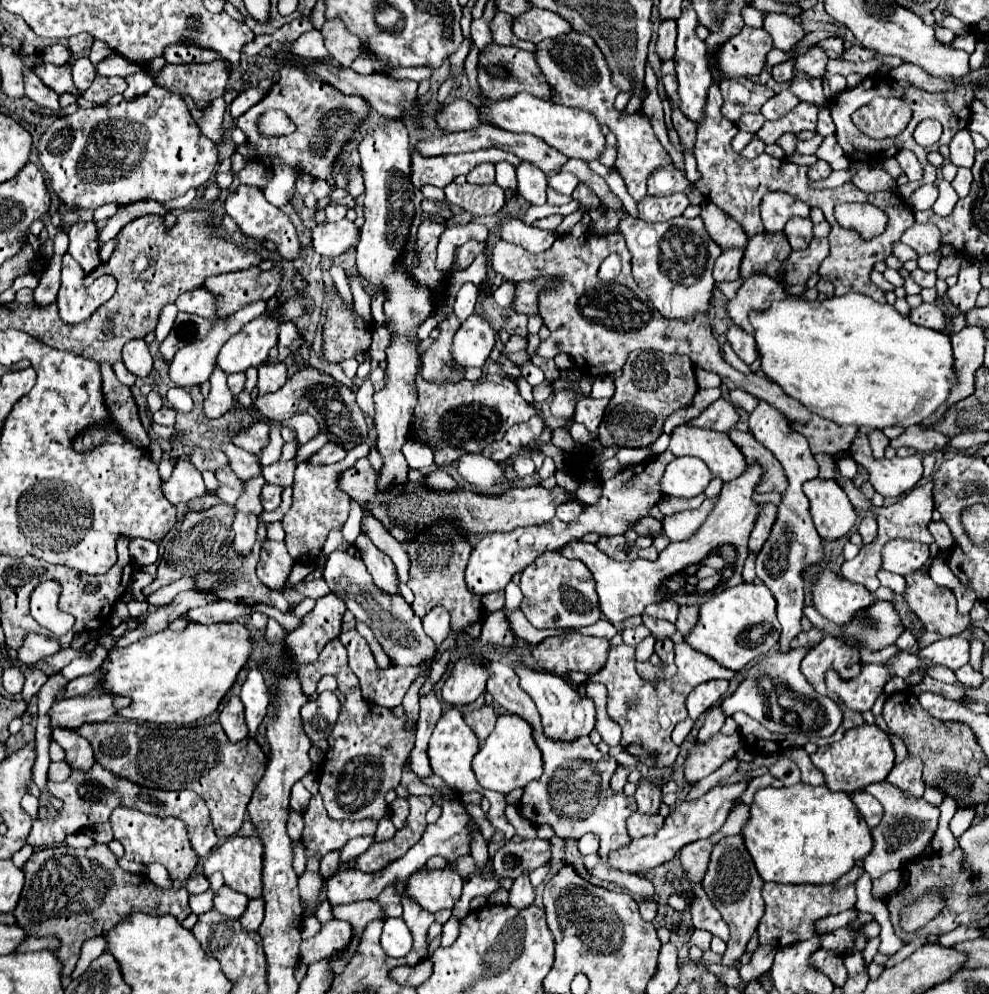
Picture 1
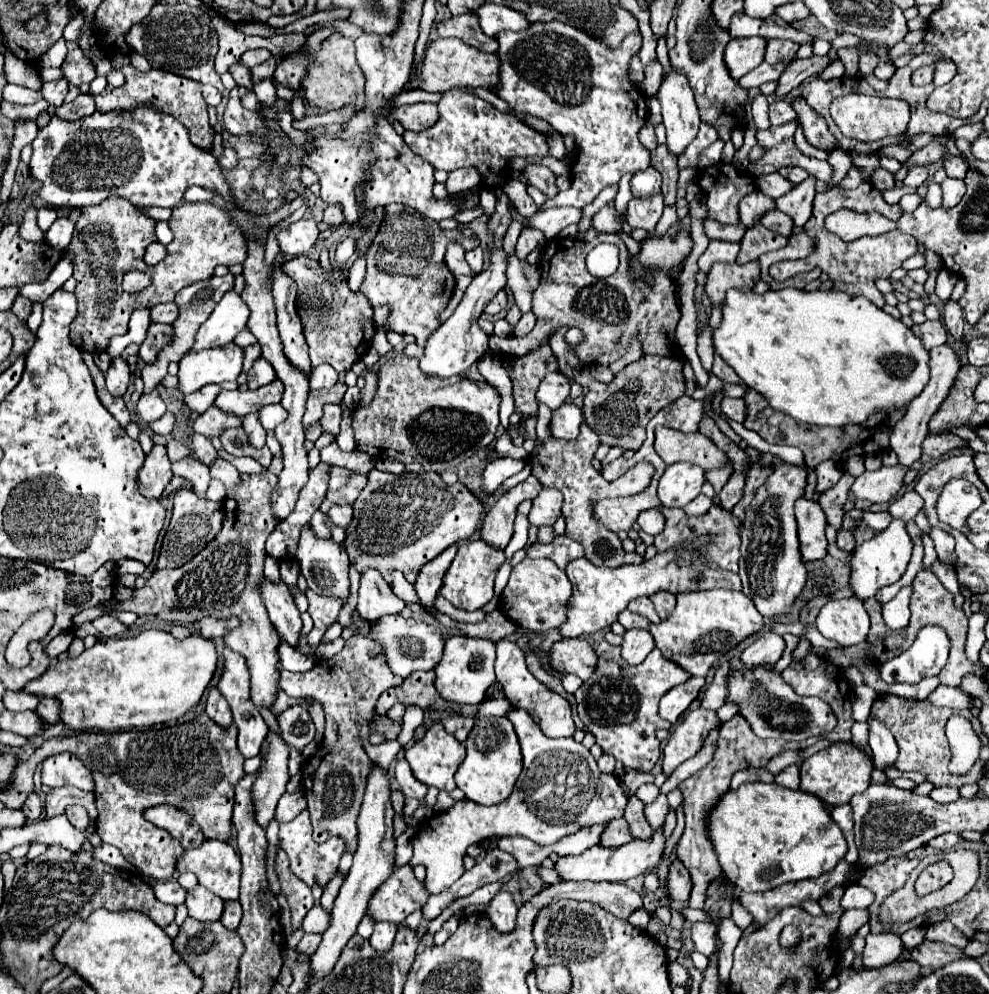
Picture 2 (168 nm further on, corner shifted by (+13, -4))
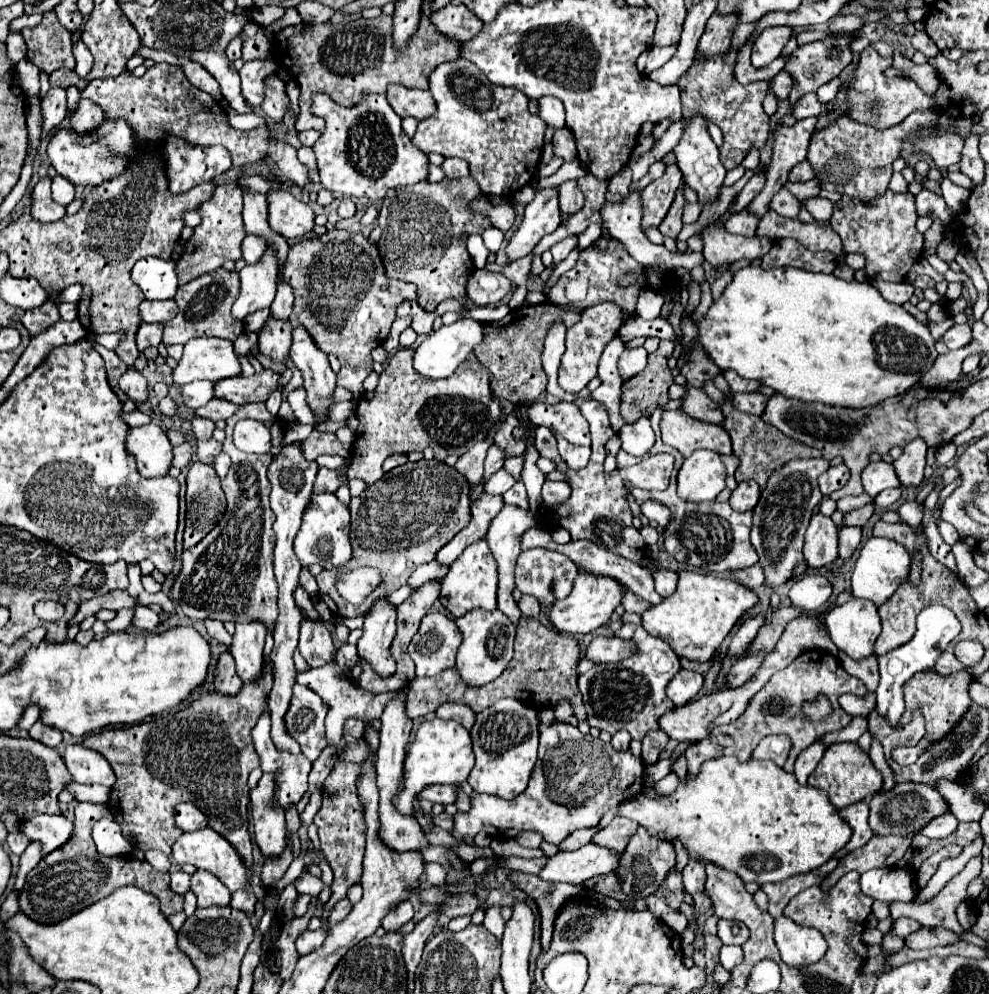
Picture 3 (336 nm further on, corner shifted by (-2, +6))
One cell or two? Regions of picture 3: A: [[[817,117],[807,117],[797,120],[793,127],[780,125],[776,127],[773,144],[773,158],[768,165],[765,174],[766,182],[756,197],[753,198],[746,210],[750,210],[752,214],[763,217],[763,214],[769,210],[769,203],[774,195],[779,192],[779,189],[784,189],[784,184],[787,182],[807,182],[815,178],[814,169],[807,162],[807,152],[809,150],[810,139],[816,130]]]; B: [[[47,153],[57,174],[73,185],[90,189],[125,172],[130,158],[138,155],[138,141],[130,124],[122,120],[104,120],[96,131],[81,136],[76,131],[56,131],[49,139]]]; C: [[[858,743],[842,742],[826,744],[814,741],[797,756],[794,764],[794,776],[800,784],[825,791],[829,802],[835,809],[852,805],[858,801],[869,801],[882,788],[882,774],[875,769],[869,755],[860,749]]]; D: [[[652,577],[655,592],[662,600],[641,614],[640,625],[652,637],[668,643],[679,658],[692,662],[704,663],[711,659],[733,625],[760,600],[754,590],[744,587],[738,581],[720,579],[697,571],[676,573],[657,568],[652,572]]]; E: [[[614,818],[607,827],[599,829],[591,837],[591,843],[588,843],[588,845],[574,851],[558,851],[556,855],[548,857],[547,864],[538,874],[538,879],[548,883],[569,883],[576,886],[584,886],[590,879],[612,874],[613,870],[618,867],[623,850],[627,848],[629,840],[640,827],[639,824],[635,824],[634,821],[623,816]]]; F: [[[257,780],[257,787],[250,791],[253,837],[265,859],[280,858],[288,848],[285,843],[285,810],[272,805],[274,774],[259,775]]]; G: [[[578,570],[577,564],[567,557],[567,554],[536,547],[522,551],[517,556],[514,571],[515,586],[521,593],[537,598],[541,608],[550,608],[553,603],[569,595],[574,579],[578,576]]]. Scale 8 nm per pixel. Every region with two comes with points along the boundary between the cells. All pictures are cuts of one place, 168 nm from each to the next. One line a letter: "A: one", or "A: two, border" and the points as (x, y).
A: two, border (806, 160), (801, 160), (788, 173), (788, 181)
B: one
C: two, border (828, 744), (816, 767), (807, 777), (808, 783)
D: two, border (678, 573), (674, 591), (662, 598)
E: two, border (591, 843), (607, 848), (622, 853)
F: one
G: one

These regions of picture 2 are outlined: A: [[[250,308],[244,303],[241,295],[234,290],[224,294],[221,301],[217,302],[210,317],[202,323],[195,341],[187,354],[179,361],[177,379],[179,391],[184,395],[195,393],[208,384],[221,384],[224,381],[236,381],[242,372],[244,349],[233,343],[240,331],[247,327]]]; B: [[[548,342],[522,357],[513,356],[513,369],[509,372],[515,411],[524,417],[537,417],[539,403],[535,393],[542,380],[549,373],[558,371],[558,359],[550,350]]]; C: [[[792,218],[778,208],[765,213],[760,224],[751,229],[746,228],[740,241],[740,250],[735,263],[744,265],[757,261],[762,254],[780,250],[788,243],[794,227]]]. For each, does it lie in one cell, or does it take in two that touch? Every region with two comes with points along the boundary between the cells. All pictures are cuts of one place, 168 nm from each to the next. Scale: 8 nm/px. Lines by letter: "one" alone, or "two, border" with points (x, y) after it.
A: two, border (232, 342), (206, 347), (196, 352), (188, 352)
B: one
C: two, border (760, 224), (774, 230), (787, 238)

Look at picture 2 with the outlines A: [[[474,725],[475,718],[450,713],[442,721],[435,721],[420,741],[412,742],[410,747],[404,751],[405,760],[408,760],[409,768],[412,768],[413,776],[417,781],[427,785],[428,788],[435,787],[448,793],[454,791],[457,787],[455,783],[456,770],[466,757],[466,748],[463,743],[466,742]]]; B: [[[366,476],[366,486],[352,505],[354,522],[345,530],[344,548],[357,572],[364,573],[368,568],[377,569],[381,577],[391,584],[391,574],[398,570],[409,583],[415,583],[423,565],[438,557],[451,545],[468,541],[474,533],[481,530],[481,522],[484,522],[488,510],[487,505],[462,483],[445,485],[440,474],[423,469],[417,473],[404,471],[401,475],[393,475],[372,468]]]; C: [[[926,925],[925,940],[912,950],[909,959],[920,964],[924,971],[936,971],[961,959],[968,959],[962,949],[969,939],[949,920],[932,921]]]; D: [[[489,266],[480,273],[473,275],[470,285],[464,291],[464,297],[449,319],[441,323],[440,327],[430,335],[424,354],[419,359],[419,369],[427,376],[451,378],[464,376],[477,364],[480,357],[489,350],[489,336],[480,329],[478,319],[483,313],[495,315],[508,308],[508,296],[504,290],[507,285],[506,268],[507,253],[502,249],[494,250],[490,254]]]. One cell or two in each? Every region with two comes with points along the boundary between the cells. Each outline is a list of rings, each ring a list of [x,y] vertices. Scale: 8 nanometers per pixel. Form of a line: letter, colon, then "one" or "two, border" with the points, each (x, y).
A: two, border (442, 721), (445, 729), (462, 744)
B: one
C: two, border (925, 940), (946, 942), (961, 949)
D: two, border (503, 290), (501, 289), (484, 306), (484, 312)

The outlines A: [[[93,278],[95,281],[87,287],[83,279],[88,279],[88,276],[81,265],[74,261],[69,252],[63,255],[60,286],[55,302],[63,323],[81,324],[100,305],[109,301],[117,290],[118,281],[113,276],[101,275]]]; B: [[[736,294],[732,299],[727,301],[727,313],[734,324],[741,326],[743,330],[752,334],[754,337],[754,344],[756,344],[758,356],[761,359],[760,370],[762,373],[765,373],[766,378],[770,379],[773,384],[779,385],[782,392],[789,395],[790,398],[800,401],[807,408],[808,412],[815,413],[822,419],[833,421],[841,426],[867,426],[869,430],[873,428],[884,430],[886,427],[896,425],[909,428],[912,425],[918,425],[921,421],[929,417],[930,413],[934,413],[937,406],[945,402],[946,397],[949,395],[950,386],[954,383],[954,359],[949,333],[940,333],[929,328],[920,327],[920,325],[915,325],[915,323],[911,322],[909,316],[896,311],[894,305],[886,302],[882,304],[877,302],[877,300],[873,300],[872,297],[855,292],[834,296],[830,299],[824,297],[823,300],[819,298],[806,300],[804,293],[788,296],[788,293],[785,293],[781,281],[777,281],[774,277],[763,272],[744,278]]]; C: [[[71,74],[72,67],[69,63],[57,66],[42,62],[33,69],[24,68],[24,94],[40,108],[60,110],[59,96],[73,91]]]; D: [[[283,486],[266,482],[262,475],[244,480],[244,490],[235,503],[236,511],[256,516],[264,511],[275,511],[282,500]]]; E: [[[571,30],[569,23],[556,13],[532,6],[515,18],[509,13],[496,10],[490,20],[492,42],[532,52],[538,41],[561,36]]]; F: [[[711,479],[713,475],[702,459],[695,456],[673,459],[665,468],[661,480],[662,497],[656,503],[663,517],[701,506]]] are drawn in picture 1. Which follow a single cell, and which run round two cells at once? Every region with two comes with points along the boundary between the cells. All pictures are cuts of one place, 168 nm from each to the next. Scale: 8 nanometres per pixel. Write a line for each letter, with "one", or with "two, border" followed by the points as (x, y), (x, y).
A: one
B: two, border (787, 296), (775, 300), (767, 308), (752, 309), (748, 313), (753, 334)
C: two, border (33, 69), (35, 74), (45, 84), (60, 95)
D: two, border (266, 484), (260, 488), (259, 494), (260, 505), (264, 510)
E: two, border (513, 17), (511, 22), (512, 32), (519, 38), (534, 44)
F: two, border (703, 494), (699, 493), (688, 498), (671, 495), (662, 496)

